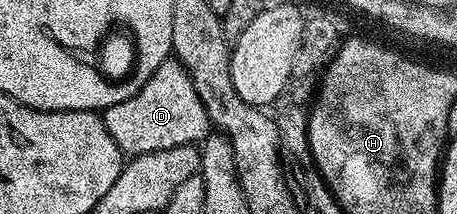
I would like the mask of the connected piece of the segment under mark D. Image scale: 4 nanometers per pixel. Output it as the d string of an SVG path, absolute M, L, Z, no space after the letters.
M170 57L147 77L147 81L127 101L119 101L119 105L105 108L103 118L107 125L107 133L119 145L119 149L129 157L175 149L188 143L197 145L210 134L209 114L199 101L199 93L195 93L193 79L187 69L176 57Z

